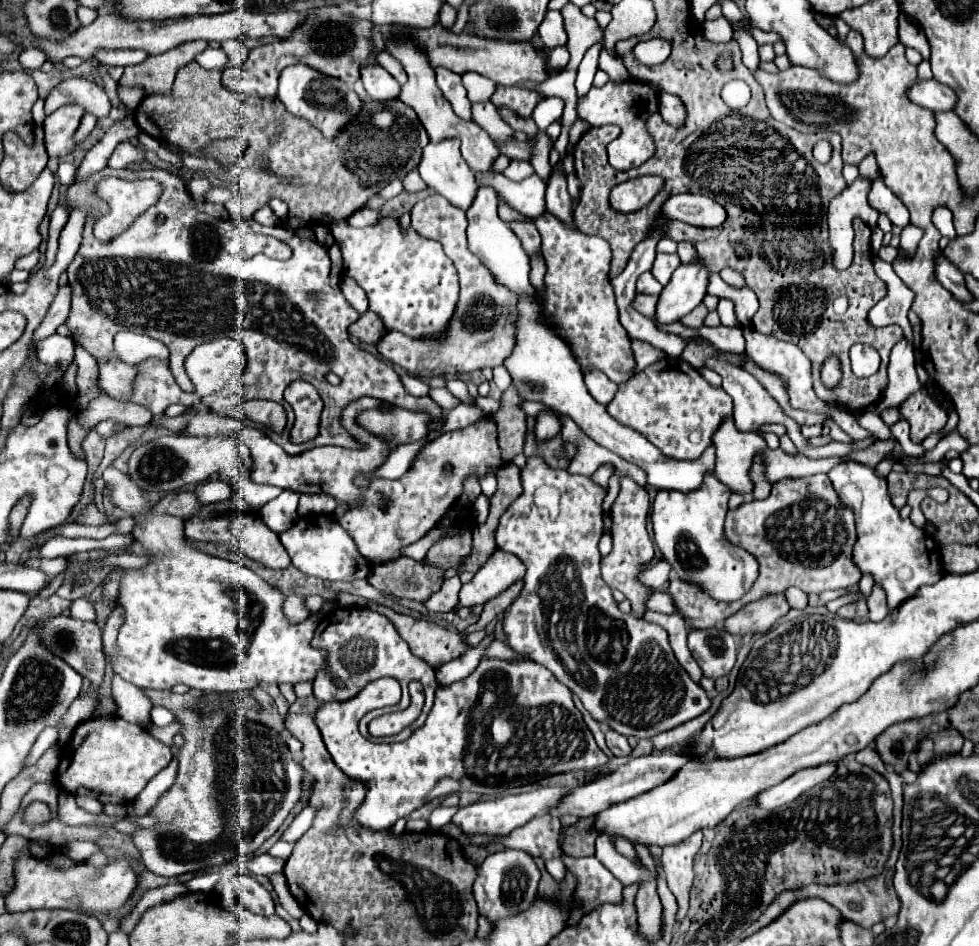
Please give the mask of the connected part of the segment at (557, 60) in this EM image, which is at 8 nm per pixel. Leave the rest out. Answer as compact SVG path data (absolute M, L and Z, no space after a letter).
M558 46L558 48L554 48L554 50L550 52L548 60L546 60L546 72L550 72L550 74L558 74L558 72L562 72L562 70L566 68L568 60L570 60L570 54L568 54L566 46Z

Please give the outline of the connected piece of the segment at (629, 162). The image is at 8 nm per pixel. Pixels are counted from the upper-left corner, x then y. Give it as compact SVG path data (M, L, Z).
M608 80L602 88L592 86L586 96L578 98L576 112L588 124L616 124L616 126L620 126L622 134L607 146L609 163L616 170L636 168L654 156L656 146L654 146L652 134L646 128L646 122L654 112L658 112L658 94L650 84L646 84L646 82L632 84L632 80L624 80L624 82Z

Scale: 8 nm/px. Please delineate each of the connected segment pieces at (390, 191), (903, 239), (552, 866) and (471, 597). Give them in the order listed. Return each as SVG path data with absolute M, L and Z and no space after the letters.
M394 180L394 182L390 182L378 196L380 196L382 200L390 200L390 198L398 196L402 190L404 190L404 188L402 188L402 182L400 182L400 180Z
M908 224L906 228L902 228L902 234L900 234L900 248L906 252L908 258L914 254L914 250L916 250L920 238L922 238L922 230L920 230L920 228L910 226L910 224Z
M548 860L546 862L546 870L550 872L550 876L556 880L556 882L562 882L566 878L566 868L562 864L562 860Z
M494 552L488 562L474 574L472 582L464 584L458 594L458 604L454 608L460 610L464 606L476 606L484 604L486 600L498 596L502 590L506 590L510 584L520 580L524 576L526 568L518 556L510 552Z

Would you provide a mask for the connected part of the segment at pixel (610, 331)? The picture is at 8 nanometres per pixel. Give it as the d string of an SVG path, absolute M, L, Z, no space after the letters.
M550 212L534 220L544 246L546 260L546 290L538 292L538 300L544 306L550 326L572 348L582 366L594 366L602 370L612 382L624 384L636 376L636 358L630 348L628 334L618 320L618 308L614 290L608 278L610 270L610 246L600 236L580 234L576 228L566 228Z

